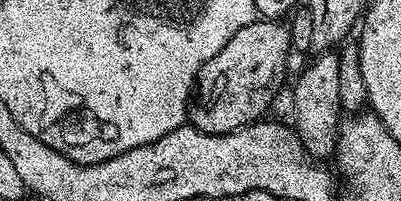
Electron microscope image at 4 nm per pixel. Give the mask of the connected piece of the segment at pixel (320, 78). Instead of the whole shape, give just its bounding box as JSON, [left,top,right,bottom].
[293,51,343,159]

